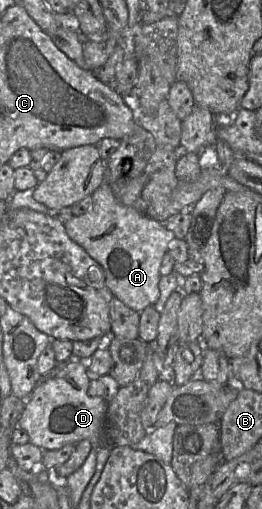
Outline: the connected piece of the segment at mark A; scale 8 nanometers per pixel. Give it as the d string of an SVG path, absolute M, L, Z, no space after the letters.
M105 165L105 179L102 182L102 184L93 192L91 207L83 215L72 216L72 218L64 224L64 227L65 227L67 235L71 238L71 240L73 240L75 243L80 245L85 250L85 252L102 267L104 274L105 274L105 284L108 287L108 289L111 291L114 297L116 297L118 300L124 303L127 307L131 308L132 310L138 313L142 312L146 307L154 306L154 304L158 301L159 296L160 296L158 285L159 285L159 281L161 278L160 266L162 263L162 259L164 255L168 252L169 244L176 237L173 232L165 228L163 223L150 218L149 216L140 212L134 207L123 205L117 199L117 197L113 194L111 188L106 182L106 165Z

